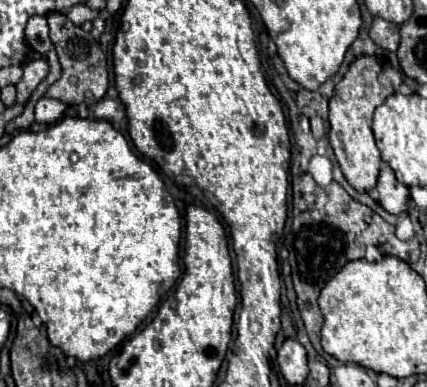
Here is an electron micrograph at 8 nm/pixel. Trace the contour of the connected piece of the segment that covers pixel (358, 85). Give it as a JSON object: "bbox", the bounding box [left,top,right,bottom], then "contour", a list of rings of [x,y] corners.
{"bbox":[330,56,396,192],"contour":[[[358,56],[344,78],[336,84],[334,96],[330,98],[330,144],[334,148],[336,160],[346,176],[346,180],[360,192],[368,192],[376,186],[376,178],[380,172],[380,150],[376,148],[372,134],[372,116],[374,110],[396,92],[396,70],[384,64],[376,56]]]}

